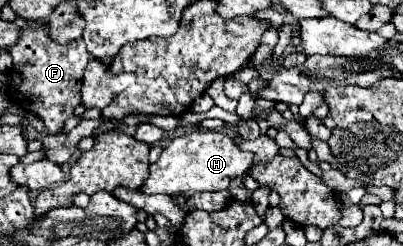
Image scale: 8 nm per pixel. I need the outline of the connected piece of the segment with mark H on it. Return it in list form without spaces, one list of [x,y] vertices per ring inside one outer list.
[[[190,131],[174,137],[162,151],[160,159],[150,165],[150,175],[138,191],[144,195],[164,193],[196,193],[196,191],[224,191],[230,181],[252,167],[252,155],[242,151],[228,135],[218,131]]]

